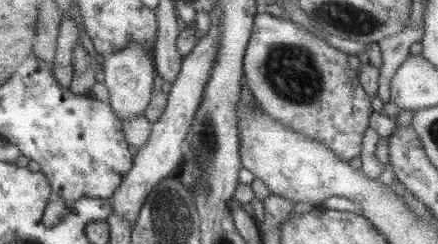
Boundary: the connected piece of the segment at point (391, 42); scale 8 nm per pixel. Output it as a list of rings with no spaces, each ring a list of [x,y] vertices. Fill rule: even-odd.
[[[422,25],[413,30],[406,27],[399,34],[394,34],[377,41],[382,61],[377,81],[377,95],[381,102],[389,101],[392,75],[394,75],[398,66],[408,57],[410,45],[420,42],[421,37]]]

